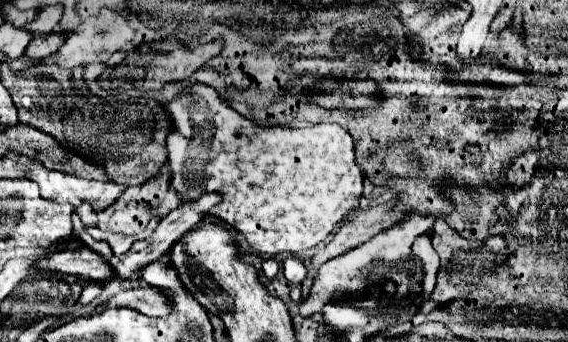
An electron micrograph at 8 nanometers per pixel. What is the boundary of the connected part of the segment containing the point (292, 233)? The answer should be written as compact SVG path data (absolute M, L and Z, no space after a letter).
M195 85L195 87L189 87L189 89L183 89L179 93L177 99L173 99L169 105L167 105L167 111L169 111L169 117L173 119L173 129L171 133L167 135L167 165L169 169L173 171L173 177L171 177L171 187L179 193L179 205L185 205L185 203L191 203L195 199L199 199L203 193L221 193L223 195L223 201L213 205L209 209L209 215L211 217L217 217L219 221L225 221L227 225L231 225L237 233L245 235L245 241L251 251L245 253L245 255L255 255L255 257L261 257L261 255L277 255L281 251L289 251L289 253L299 253L299 251L305 251L305 249L311 249L315 247L317 243L321 243L323 239L329 237L329 233L335 229L335 225L341 221L341 217L359 203L359 197L363 193L363 175L361 171L357 169L355 165L355 153L353 153L353 139L351 135L339 127L339 125L311 125L311 127L303 127L303 129L293 129L293 127L261 127L257 125L255 121L243 117L241 113L237 113L231 105L227 105L217 93L215 89L207 87L207 85Z

